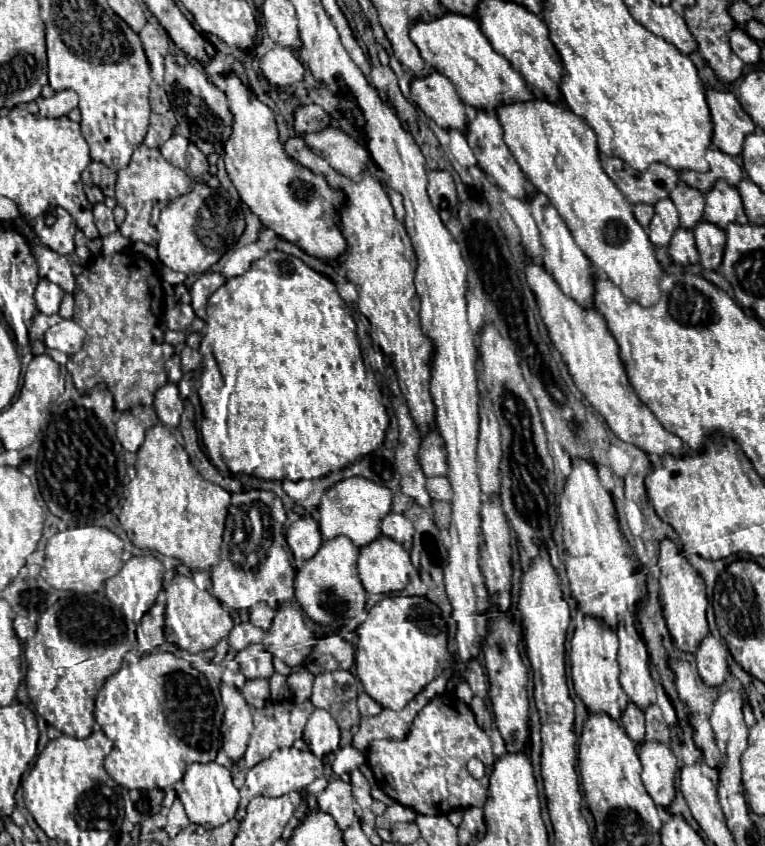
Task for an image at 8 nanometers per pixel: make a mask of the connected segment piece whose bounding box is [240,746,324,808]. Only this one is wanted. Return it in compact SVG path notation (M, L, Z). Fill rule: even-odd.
M294 746L274 750L268 758L264 758L262 762L258 762L254 768L248 770L246 782L240 790L240 796L242 796L240 806L246 808L246 804L254 796L272 796L274 798L274 796L284 796L292 790L302 792L310 782L314 782L316 778L322 778L322 776L324 776L324 762L322 762L322 758L314 756L312 752L298 750Z

